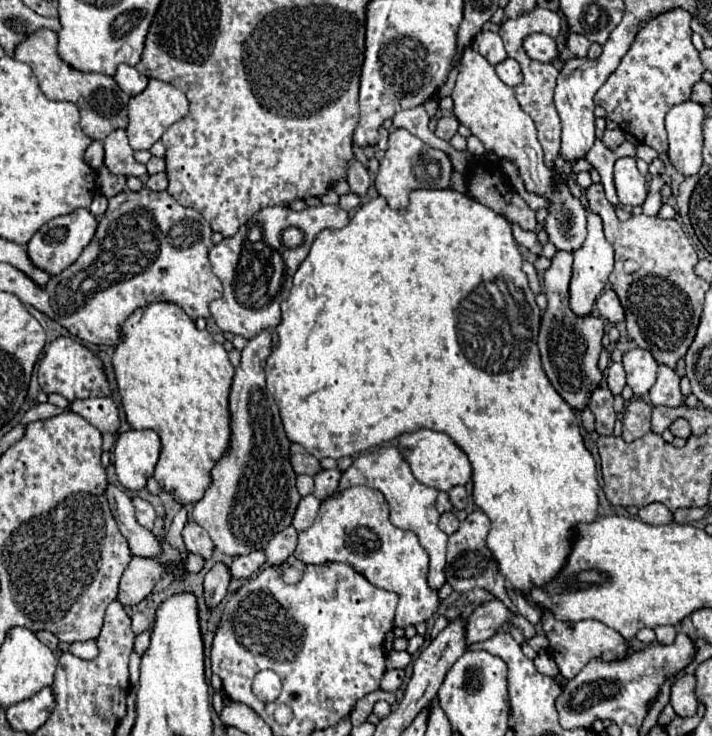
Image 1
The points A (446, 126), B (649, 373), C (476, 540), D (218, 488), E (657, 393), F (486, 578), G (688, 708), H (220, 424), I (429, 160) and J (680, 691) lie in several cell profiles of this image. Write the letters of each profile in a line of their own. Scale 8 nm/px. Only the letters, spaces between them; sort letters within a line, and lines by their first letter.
A
B
C F
D
E
G J
H
I

